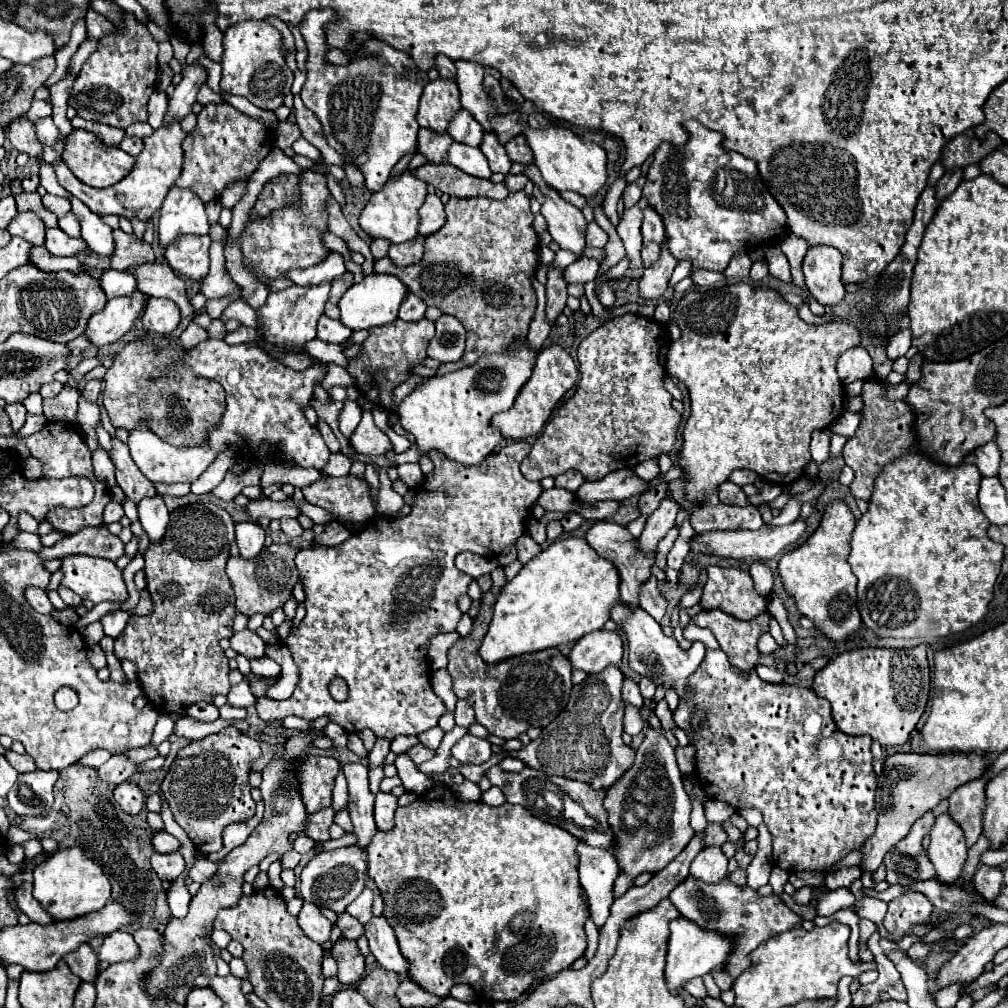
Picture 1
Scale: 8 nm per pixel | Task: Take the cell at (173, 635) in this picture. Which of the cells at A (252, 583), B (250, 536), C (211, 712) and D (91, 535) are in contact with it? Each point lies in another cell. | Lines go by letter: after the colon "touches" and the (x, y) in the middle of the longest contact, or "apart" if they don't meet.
A: touches (231, 584)
B: touches (234, 532)
C: touches (197, 702)
D: apart

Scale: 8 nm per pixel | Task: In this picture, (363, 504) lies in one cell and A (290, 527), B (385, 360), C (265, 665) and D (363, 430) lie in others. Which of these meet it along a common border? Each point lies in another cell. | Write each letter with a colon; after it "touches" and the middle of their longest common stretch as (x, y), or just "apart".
A: apart
B: apart
C: apart
D: apart

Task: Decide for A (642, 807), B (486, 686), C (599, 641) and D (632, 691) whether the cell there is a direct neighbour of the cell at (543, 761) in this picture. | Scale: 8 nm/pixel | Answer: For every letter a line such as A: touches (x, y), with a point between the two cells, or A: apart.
A: touches (624, 772)
B: touches (563, 711)
C: touches (604, 668)
D: touches (621, 689)

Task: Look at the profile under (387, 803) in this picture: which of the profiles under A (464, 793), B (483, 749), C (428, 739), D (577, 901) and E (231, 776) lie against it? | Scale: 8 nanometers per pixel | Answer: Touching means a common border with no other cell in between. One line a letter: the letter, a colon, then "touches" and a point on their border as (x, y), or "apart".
A: apart
B: apart
C: apart
D: touches (393, 822)
E: apart

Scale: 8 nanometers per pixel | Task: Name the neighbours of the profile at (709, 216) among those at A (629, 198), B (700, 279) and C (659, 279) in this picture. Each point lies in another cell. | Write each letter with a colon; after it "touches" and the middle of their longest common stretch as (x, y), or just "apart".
A: touches (643, 185)
B: touches (707, 270)
C: touches (671, 251)

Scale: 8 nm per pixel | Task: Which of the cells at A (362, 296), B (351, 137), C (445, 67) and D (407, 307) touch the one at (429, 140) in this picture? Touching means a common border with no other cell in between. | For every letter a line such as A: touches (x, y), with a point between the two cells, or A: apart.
A: apart
B: touches (416, 139)
C: apart
D: apart

